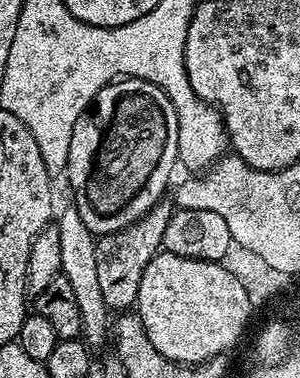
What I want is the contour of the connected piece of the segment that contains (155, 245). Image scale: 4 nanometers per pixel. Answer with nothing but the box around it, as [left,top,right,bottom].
[96,200,175,312]

